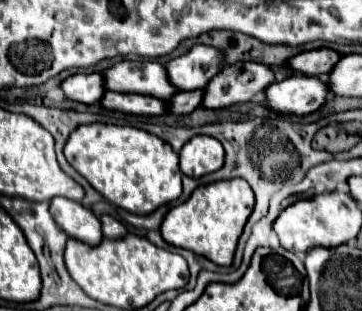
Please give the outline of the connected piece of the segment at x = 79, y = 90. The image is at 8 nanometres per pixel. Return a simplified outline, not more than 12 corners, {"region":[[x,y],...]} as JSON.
{"region":[[74,74],[62,82],[70,100],[100,102],[106,92],[102,74]]}

